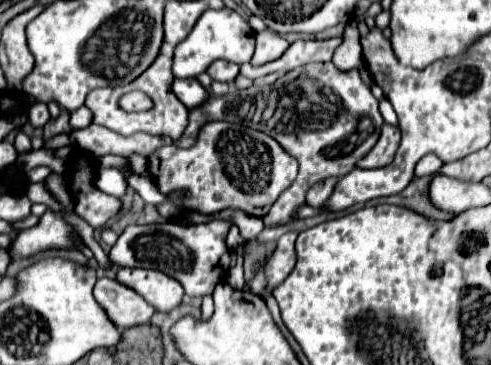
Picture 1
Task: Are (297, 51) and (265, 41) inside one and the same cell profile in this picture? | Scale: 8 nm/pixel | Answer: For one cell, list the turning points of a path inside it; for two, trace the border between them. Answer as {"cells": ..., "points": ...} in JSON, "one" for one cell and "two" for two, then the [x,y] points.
{"cells":"two","points":[[249,63],[252,66],[263,66],[268,62],[273,62],[274,60],[277,60],[288,49],[288,46],[290,46],[290,40]]}

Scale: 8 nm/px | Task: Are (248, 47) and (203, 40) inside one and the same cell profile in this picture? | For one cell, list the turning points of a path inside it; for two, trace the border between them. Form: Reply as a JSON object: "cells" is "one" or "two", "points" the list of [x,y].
{"cells":"one","points":[[240,42],[205,42]]}

